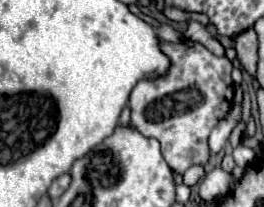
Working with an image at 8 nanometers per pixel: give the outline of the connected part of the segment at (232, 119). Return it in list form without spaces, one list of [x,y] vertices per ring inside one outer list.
[[[235,104],[233,110],[215,126],[215,130],[213,130],[211,136],[209,136],[209,152],[211,152],[211,154],[217,154],[219,150],[223,150],[223,146],[225,146],[227,140],[229,140],[229,134],[231,134],[231,130],[233,130],[233,126],[235,126],[239,120],[241,120],[241,106]]]

